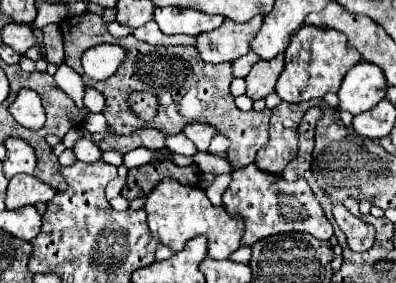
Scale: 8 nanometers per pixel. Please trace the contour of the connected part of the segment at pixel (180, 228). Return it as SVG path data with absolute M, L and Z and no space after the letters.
M165 178L149 196L147 196L147 222L151 234L161 240L161 244L169 246L173 252L183 250L187 240L195 236L207 236L209 240L209 256L215 260L227 260L239 246L243 236L243 220L239 216L231 216L225 206L213 206L199 186L185 186L173 178Z

